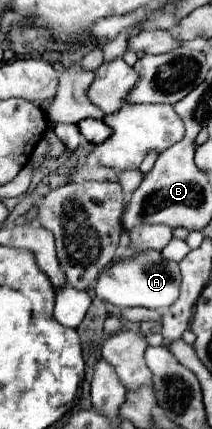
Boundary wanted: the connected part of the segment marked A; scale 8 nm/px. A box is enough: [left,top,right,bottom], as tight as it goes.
[94,251,180,309]

